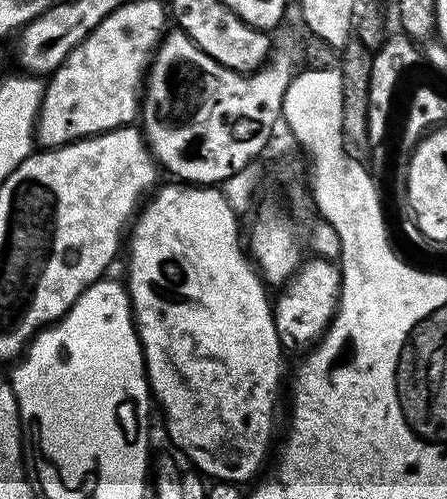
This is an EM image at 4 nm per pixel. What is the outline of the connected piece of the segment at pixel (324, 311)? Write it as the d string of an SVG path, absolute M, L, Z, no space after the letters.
M320 257L306 258L297 268L288 283L280 288L281 296L276 296L272 304L273 320L282 348L292 353L296 347L309 349L325 334L329 323L337 313L337 303L341 299L341 268L334 260Z

